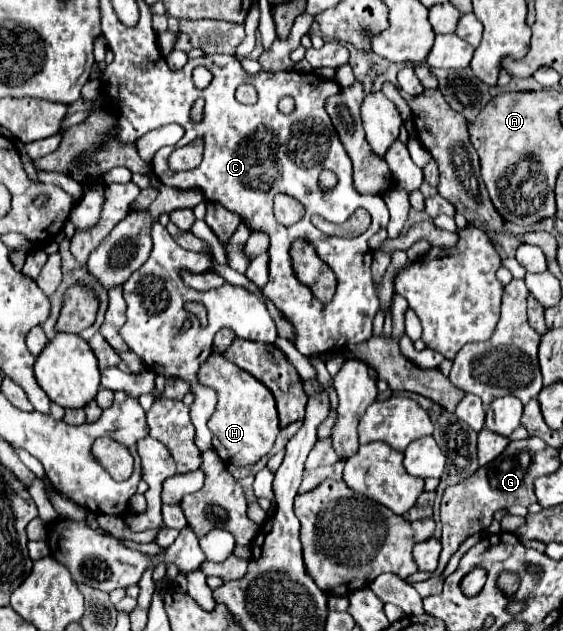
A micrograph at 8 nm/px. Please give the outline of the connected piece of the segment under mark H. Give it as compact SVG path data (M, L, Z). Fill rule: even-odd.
M212 352L198 371L201 386L209 386L217 392L217 408L209 418L209 428L213 432L213 448L219 458L227 464L249 466L259 458L267 456L279 434L279 420L275 410L275 398L269 390L251 378L245 370L227 362L220 353Z

